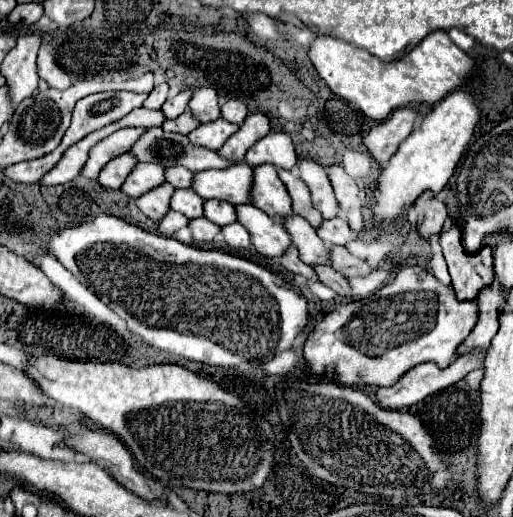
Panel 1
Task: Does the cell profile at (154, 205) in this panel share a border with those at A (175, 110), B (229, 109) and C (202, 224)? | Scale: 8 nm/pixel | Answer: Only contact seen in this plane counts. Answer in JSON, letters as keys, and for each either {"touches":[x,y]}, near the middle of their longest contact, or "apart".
{"A":"apart","B":"apart","C":"apart"}

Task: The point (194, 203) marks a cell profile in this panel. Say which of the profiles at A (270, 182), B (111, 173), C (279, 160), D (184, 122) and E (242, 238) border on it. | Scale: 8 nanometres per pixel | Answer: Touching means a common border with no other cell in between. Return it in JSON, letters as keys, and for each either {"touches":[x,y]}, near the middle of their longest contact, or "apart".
{"A":"apart","B":"apart","C":"apart","D":"apart","E":"apart"}

